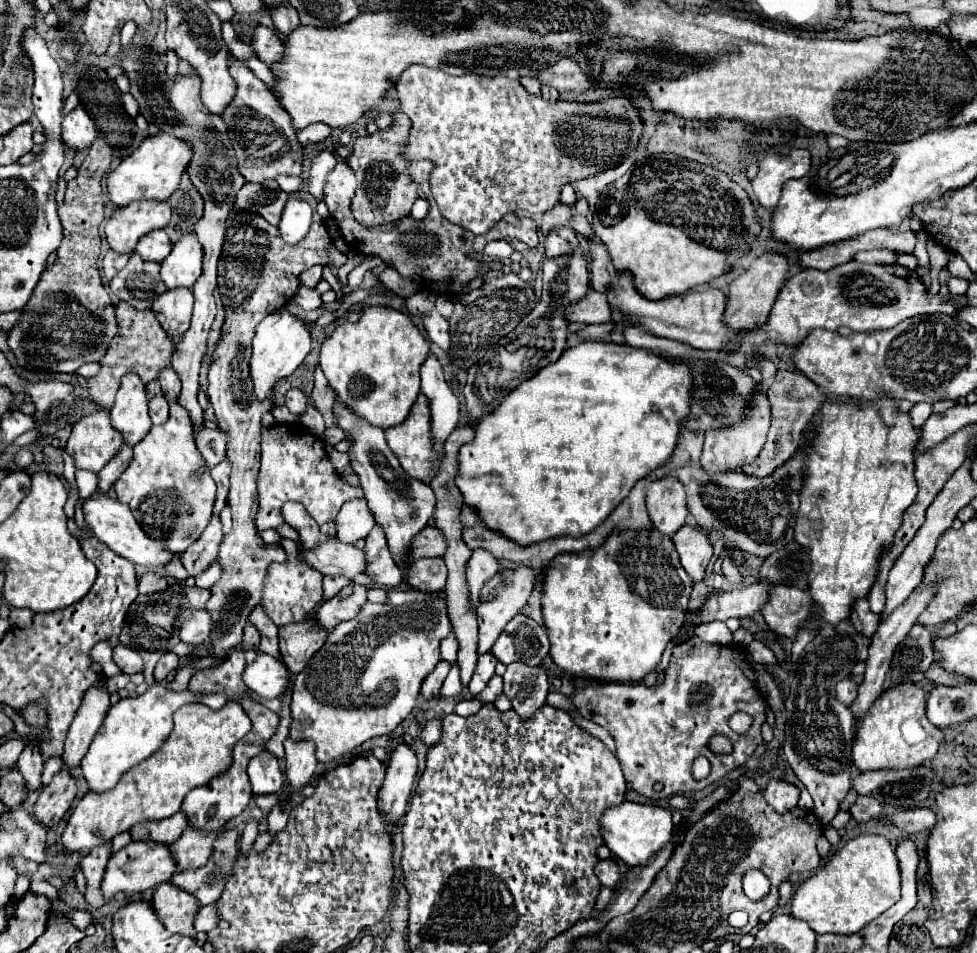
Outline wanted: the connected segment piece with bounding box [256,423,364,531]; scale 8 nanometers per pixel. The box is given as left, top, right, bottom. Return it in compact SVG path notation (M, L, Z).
M272 425L262 427L262 451L260 451L260 473L258 473L258 515L256 515L256 527L258 531L272 529L282 525L282 513L280 507L286 501L302 503L308 513L314 517L318 525L324 525L328 521L334 521L340 507L350 499L364 497L360 487L346 485L340 475L334 471L332 463L328 461L328 453L324 449L324 443L312 435L308 429L302 429L302 425Z

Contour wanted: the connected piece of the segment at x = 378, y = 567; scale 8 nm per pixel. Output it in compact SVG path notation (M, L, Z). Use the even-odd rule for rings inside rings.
M374 527L366 537L366 575L370 575L378 585L386 589L396 589L402 585L402 571L390 557L384 531Z

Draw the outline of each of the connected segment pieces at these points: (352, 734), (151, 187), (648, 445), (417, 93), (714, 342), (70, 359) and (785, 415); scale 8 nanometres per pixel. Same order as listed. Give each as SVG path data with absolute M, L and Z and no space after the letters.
M434 595L430 601L406 603L400 607L388 607L382 603L362 605L358 617L336 625L322 649L314 653L306 669L294 677L292 693L292 723L290 737L294 741L310 739L316 743L316 759L328 763L350 753L364 741L392 733L416 705L420 685L426 675L440 661L440 641L450 633L450 621L446 615L446 597Z
M158 133L156 137L148 137L142 141L142 145L126 157L112 173L106 177L108 197L114 207L126 207L130 201L148 199L148 201L168 201L170 195L178 189L180 177L192 157L192 149L166 133Z
M586 341L580 345L574 345L562 353L562 357L556 363L546 365L546 369L538 371L530 381L524 381L490 413L490 417L482 417L482 421L476 425L476 435L470 443L462 445L458 453L458 475L456 475L456 487L462 493L464 505L474 509L478 517L484 521L484 525L506 539L526 547L532 543L540 543L552 537L562 537L562 535L572 535L572 537L582 537L588 535L592 529L596 529L618 505L626 493L634 487L636 481L644 479L648 471L654 471L660 467L666 459L670 459L678 431L682 427L682 419L688 417L690 413L690 393L692 393L692 375L686 365L676 365L666 361L664 357L648 351L648 349L632 349L630 345L616 345L616 343L598 343L598 341Z
M410 65L402 77L398 77L396 81L396 93L398 93L398 101L400 101L400 109L410 117L412 121L412 127L410 127L410 133L408 133L408 139L404 143L404 149L402 149L402 157L404 159L428 159L434 163L434 169L430 173L430 187L432 187L432 195L440 207L440 213L476 233L476 235L484 235L494 223L498 223L504 215L508 213L514 213L514 215L520 215L520 213L544 213L548 209L552 209L558 201L560 201L560 191L564 185L568 183L576 183L584 177L592 177L592 175L598 175L602 171L608 171L608 169L614 169L616 165L620 165L632 149L636 149L640 137L642 137L642 131L644 131L644 123L642 123L642 117L640 117L640 105L634 101L634 99L628 99L628 97L610 97L610 99L600 99L600 101L588 101L588 103L568 103L568 101L544 101L542 99L542 93L538 95L532 95L528 93L520 81L516 79L508 79L508 77L486 77L486 75L460 75L460 77L454 77L450 73L442 73L440 69L428 69L424 65Z
M612 273L612 279L618 283L618 287L614 287L612 291L606 293L608 303L614 307L620 307L622 313L630 313L630 317L634 321L640 321L640 325L648 327L656 337L666 337L666 339L674 339L680 343L686 343L694 349L702 349L702 351L718 351L726 345L726 341L730 341L732 337L736 337L730 329L726 329L726 325L722 325L722 315L724 315L724 305L726 305L726 295L720 289L708 289L708 291L688 291L684 295L676 295L676 297L668 297L668 299L660 299L660 301L648 301L644 297L638 295L638 291L634 291L632 279L626 273Z
M100 133L94 145L88 149L84 163L78 169L78 177L74 181L68 181L64 203L58 207L58 215L60 215L62 229L64 229L64 239L58 247L58 259L54 261L52 267L48 267L42 273L38 285L34 287L30 301L24 307L24 315L18 319L18 323L8 333L8 347L16 355L16 361L22 369L40 371L40 373L42 369L46 373L74 373L80 365L98 361L104 355L106 345L116 335L118 325L116 325L114 307L112 307L110 295L106 293L100 281L98 265L96 265L98 255L100 255L100 245L102 245L100 223L104 219L104 201L102 201L100 183L102 183L104 173L110 167L110 161L112 161L112 147L104 141L104 135Z
M776 371L776 377L768 387L768 399L772 403L772 421L766 445L762 447L756 461L752 461L750 465L742 465L742 471L752 477L768 477L768 473L774 473L778 465L786 463L794 455L794 449L798 449L806 425L812 421L810 417L814 417L816 411L822 407L826 395L818 385L814 385L798 371Z

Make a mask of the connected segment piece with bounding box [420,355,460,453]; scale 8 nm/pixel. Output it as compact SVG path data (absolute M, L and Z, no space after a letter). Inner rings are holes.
M430 355L420 369L422 375L422 393L430 401L430 419L432 419L432 443L434 453L440 453L446 437L456 429L460 421L458 399L448 387L440 361Z

